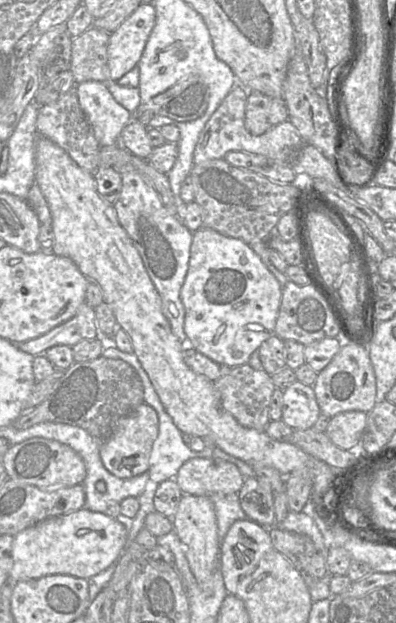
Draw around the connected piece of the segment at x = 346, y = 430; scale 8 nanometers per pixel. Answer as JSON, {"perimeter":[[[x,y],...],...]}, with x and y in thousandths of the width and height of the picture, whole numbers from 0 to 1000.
{"perimeter":[[[864,661],[833,671],[821,695],[861,721],[904,721],[924,676],[927,663],[922,661]]]}

